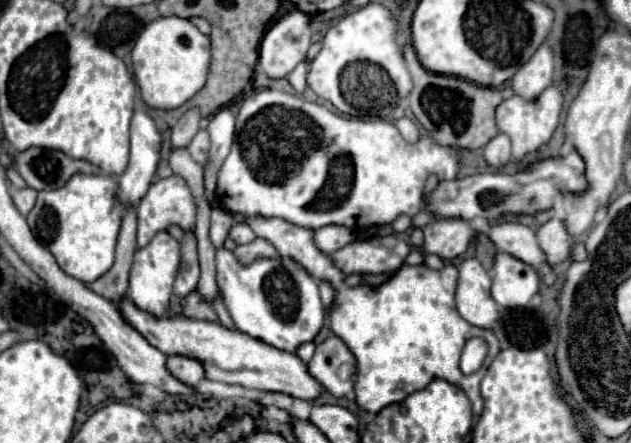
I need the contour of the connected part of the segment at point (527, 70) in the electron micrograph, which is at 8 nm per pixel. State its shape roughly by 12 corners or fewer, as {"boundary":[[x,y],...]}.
{"boundary":[[544,42],[512,78],[532,100],[552,82],[552,48]]}

